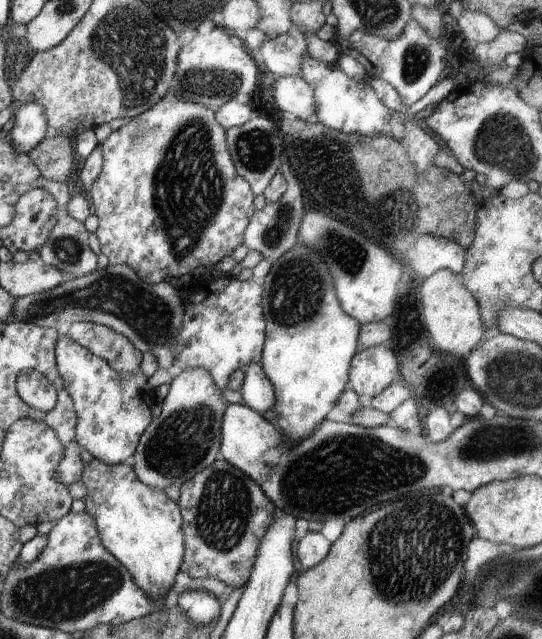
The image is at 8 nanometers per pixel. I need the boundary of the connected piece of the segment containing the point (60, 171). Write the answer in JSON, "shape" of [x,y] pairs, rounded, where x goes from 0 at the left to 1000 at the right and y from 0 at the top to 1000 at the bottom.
{"shape":[[[85,211],[50,243],[72,258],[76,275],[94,283],[125,285],[146,263],[137,221],[120,213]]]}

